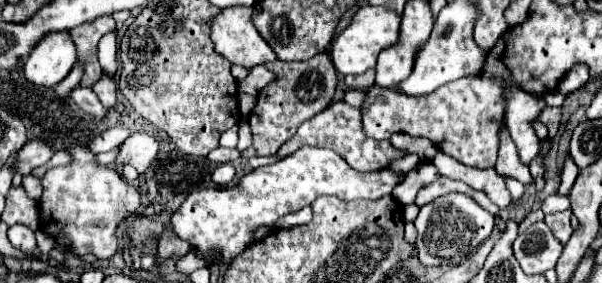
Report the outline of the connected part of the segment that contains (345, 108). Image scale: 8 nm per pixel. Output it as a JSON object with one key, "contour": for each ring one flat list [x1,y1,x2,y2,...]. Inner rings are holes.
{"contour":[[335,101,335,103,331,103,325,111,321,111,319,115,315,115,315,117,309,119,309,121,305,121,305,123,297,129,297,133,295,133,289,141,285,141,285,143,281,145,281,149,279,149,273,157,253,157,253,159,249,161,249,165,251,165,253,169,257,169,257,167,263,167,263,165,277,163,277,161,285,159,287,155,291,155,291,153,295,153,297,149,307,147,307,145,311,145,311,147,327,147,327,149,337,151,337,155,341,155,345,161,349,161,349,165,351,165,353,169,357,169,357,171,377,171,377,169,385,169,385,167,389,167,393,161,397,161,397,159,401,159,401,157,407,155,405,151,393,147,389,141,377,141,377,139,367,137,365,131,363,131,363,125,361,125,361,109,351,107,351,105,345,103,345,101]]}

